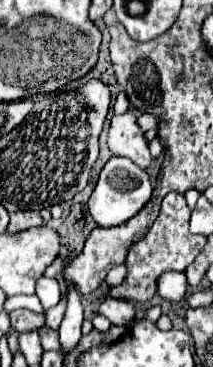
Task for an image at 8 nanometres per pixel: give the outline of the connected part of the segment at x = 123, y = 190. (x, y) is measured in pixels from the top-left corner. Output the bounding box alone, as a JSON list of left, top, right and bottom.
[89,156,153,228]

